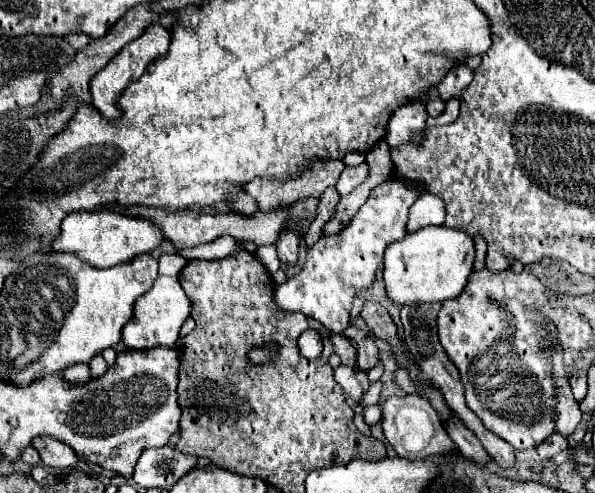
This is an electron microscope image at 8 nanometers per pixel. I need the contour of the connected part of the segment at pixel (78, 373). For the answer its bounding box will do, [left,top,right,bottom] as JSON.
[62,364,90,384]

